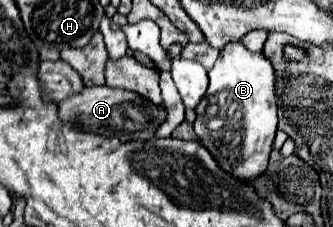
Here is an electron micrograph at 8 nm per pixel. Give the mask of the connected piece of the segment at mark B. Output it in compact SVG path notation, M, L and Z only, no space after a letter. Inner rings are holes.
M230 41L220 51L220 57L208 71L208 77L210 87L202 103L196 107L198 117L194 121L194 131L224 171L238 179L254 181L254 177L266 171L276 135L276 71L262 51L250 53L250 49L242 47L240 41Z

